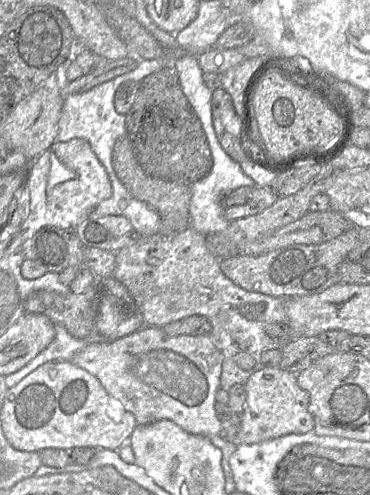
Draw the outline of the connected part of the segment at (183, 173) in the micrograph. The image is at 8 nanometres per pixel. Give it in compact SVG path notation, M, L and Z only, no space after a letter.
M165 65L142 80L135 101L126 114L126 132L136 160L152 178L191 185L206 177L212 169L206 133L172 65Z

